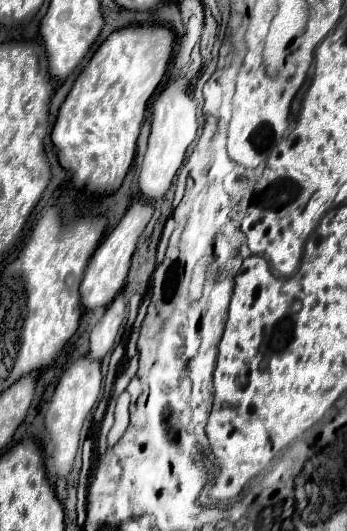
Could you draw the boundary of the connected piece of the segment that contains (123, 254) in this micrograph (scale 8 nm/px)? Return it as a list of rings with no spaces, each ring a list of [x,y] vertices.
[[[136,201],[128,207],[126,215],[122,217],[122,221],[116,225],[116,229],[100,243],[100,247],[96,249],[96,253],[92,255],[86,275],[82,279],[80,285],[80,295],[82,295],[82,305],[86,309],[96,309],[96,307],[108,307],[114,297],[124,289],[126,277],[128,277],[128,269],[130,269],[130,259],[132,253],[136,249],[138,237],[142,235],[142,231],[146,229],[148,221],[152,219],[154,213],[154,205],[148,201]]]

